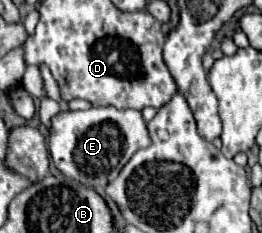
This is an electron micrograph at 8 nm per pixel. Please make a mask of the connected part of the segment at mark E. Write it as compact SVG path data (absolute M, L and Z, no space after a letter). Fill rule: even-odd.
M113 106L89 110L63 110L51 118L49 154L57 170L89 188L105 188L139 150L151 144L145 120L139 110L117 110Z

